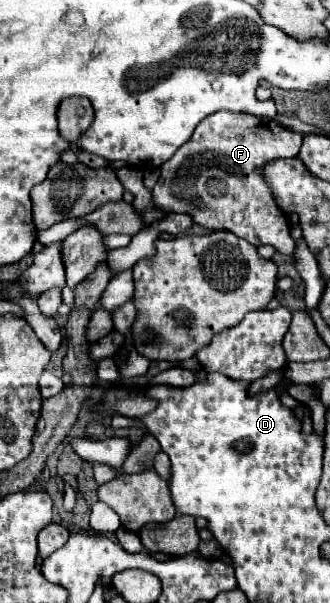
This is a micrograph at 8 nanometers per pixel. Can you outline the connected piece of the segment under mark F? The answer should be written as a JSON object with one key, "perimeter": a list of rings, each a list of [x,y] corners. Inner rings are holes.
{"perimeter":[[[215,112],[201,120],[191,140],[161,166],[161,176],[151,192],[151,206],[163,212],[191,214],[195,224],[207,230],[227,230],[251,244],[271,244],[277,252],[291,256],[295,242],[287,216],[277,208],[271,190],[263,184],[261,168],[275,158],[295,158],[301,140],[303,134],[291,132],[269,118]]]}

